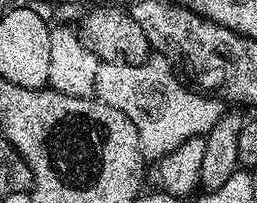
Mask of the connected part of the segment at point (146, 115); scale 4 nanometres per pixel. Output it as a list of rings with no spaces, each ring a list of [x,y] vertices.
[[[155,53],[139,66],[107,62],[99,65],[96,72],[94,92],[98,101],[124,112],[124,116],[136,124],[142,153],[147,159],[157,160],[180,148],[184,140],[203,137],[224,116],[221,104],[210,98],[214,96],[195,92],[189,85],[181,86],[177,80],[166,57]]]

